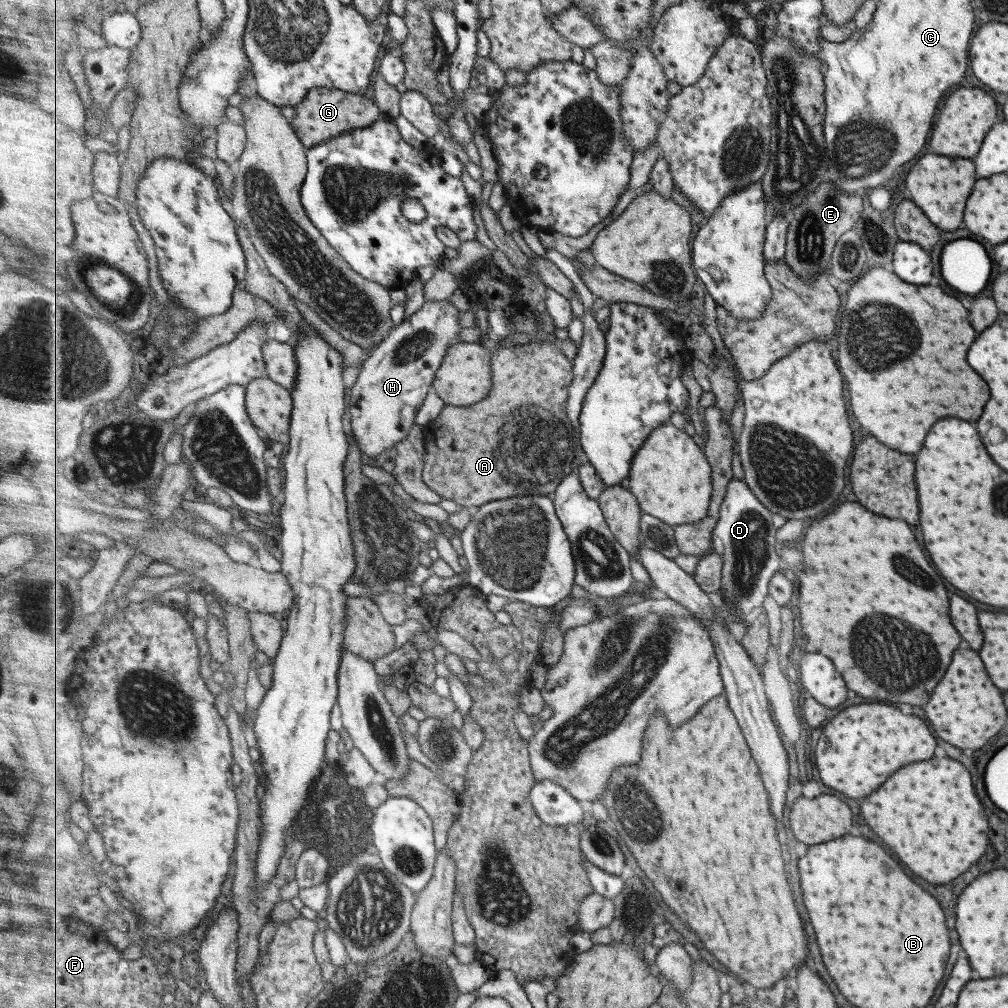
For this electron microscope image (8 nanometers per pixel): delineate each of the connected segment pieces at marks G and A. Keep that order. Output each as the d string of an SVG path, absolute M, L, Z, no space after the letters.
M325 87L323 89L311 89L308 92L304 101L296 106L296 115L291 123L301 142L310 149L319 145L320 142L339 137L341 133L367 128L381 118L383 118L383 114L374 100L367 99L357 93Z
M529 338L524 343L511 344L508 348L497 349L492 355L492 373L493 386L492 392L488 394L486 399L478 402L476 405L463 406L457 408L451 404L446 404L442 410L442 414L429 425L425 425L425 431L428 433L430 440L425 450L425 468L424 481L435 491L437 491L444 499L453 500L461 506L483 506L488 502L503 500L507 498L531 496L531 495L550 495L556 492L556 488L563 481L563 462L565 468L567 464L571 464L573 456L576 454L576 443L574 442L574 427L570 418L568 418L568 400L569 387L575 378L575 362L569 360L565 356L564 351L559 348L559 339L555 341L541 341Z

